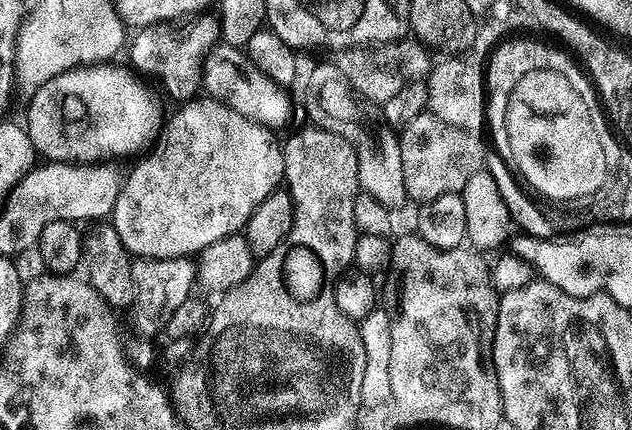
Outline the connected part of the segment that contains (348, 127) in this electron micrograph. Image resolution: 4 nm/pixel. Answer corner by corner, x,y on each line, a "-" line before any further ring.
318,65
306,77
306,113
319,129
327,129
354,145
358,159
358,183
361,192
380,199
392,211
407,204
404,187
404,163
400,159
400,143
389,128
380,126
373,104
367,103
354,90
347,70
338,65

